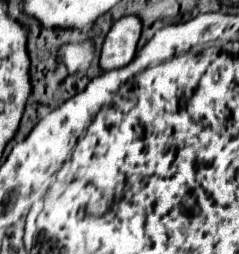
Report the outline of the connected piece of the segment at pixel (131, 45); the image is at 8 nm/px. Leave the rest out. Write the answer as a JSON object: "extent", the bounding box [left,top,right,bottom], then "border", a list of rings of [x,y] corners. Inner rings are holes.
{"extent":[98,16,142,70],"border":[[[124,16],[116,20],[104,38],[98,62],[100,68],[114,70],[128,64],[136,52],[140,32],[142,32],[142,22],[138,16]]]}

